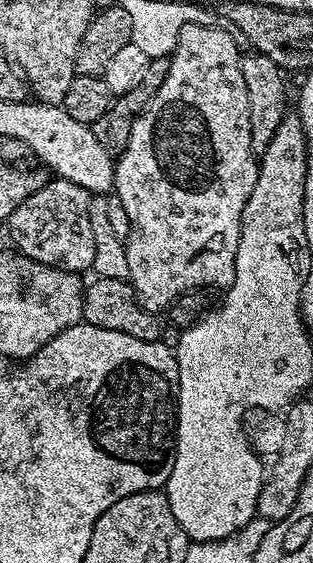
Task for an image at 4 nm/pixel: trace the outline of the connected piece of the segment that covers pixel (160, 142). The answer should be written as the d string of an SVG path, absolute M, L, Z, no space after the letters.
M188 23L188 24L187 24L187 25L186 25L186 26L185 26L185 27L184 27L184 28L183 28L183 29L181 29L181 31L180 31L180 39L179 39L179 40L178 40L178 42L177 42L177 43L176 43L176 47L175 47L175 48L174 48L174 51L173 51L173 53L171 53L171 54L170 54L170 56L169 56L169 58L170 58L170 66L169 66L169 67L168 67L168 75L167 75L167 76L166 76L166 78L165 78L165 79L164 79L164 83L160 83L160 91L156 91L156 95L155 95L155 96L154 96L154 97L153 97L153 98L152 98L152 99L151 99L151 101L150 101L150 102L149 102L149 103L148 103L148 107L147 107L147 108L146 108L146 111L145 111L145 112L144 112L144 113L142 113L142 114L140 114L140 115L139 115L139 116L138 116L138 117L137 117L137 119L135 119L135 121L134 121L134 122L133 122L133 123L132 123L132 135L128 135L128 147L124 147L124 151L123 151L123 152L122 152L122 153L120 153L120 154L117 154L117 157L116 157L116 164L115 164L115 167L114 167L114 188L113 188L113 192L114 192L114 193L115 193L115 194L117 194L117 193L118 193L118 201L119 201L119 203L120 203L120 204L122 204L122 213L123 213L123 215L124 215L124 216L126 216L126 221L127 221L127 223L128 223L128 224L130 224L130 234L128 234L128 235L127 235L127 234L125 234L125 237L124 237L124 240L125 240L125 243L126 243L126 254L127 254L127 255L128 255L128 271L129 271L129 272L130 272L130 276L129 276L129 278L128 278L128 280L129 280L129 282L130 282L130 284L131 284L131 285L133 285L133 287L134 287L134 292L135 292L135 293L137 293L137 295L138 295L138 302L139 302L139 303L141 303L141 304L142 304L142 306L144 306L144 308L145 308L145 309L146 309L146 310L148 310L148 311L149 311L149 312L150 312L150 313L152 313L152 314L155 314L155 315L158 315L158 314L161 314L161 312L160 312L160 311L161 311L161 309L162 309L162 312L163 312L163 311L166 311L166 310L169 310L169 308L170 308L170 305L171 305L171 303L172 303L172 302L173 302L173 301L174 301L174 300L176 300L176 298L178 298L178 296L180 296L180 294L181 294L181 293L189 293L189 292L191 292L191 291L194 291L194 290L197 290L197 289L198 289L198 288L199 288L199 287L206 287L206 286L202 286L202 285L222 285L222 286L221 286L221 287L229 287L229 285L231 285L231 284L232 284L232 282L233 282L233 281L234 281L234 264L235 264L235 263L236 263L236 247L237 247L237 246L238 246L238 244L239 244L239 243L240 243L240 227L241 227L241 226L242 226L242 216L243 216L243 215L244 215L244 207L245 207L245 206L246 206L246 204L247 204L247 203L248 203L248 195L252 195L252 191L253 191L253 190L254 190L254 188L255 188L255 187L256 187L256 179L257 179L257 178L258 178L258 161L257 161L257 160L256 160L256 154L255 154L255 152L254 152L254 148L253 148L253 147L252 147L252 131L251 131L251 130L250 130L250 124L249 124L249 123L248 123L248 87L244 87L244 71L240 71L240 63L241 63L241 62L242 62L242 53L241 53L241 52L240 52L240 48L239 48L239 49L238 49L238 45L237 45L237 43L236 43L236 42L234 42L234 37L235 37L235 34L234 34L234 33L233 33L233 32L231 32L231 30L230 30L230 29L229 29L229 28L226 28L226 29L227 29L227 30L226 30L226 29L222 29L222 28L223 28L223 27L219 27L219 26L218 26L218 25L201 25L201 24L200 24L200 23Z

